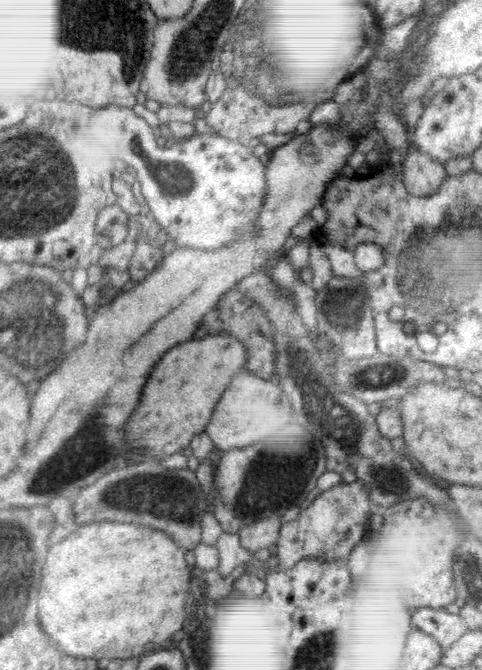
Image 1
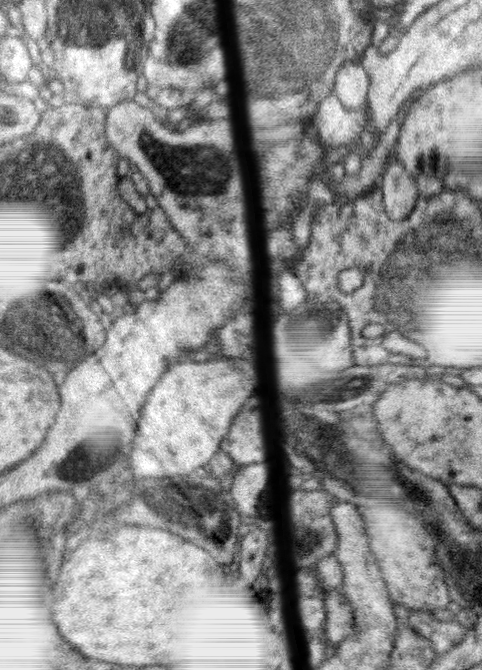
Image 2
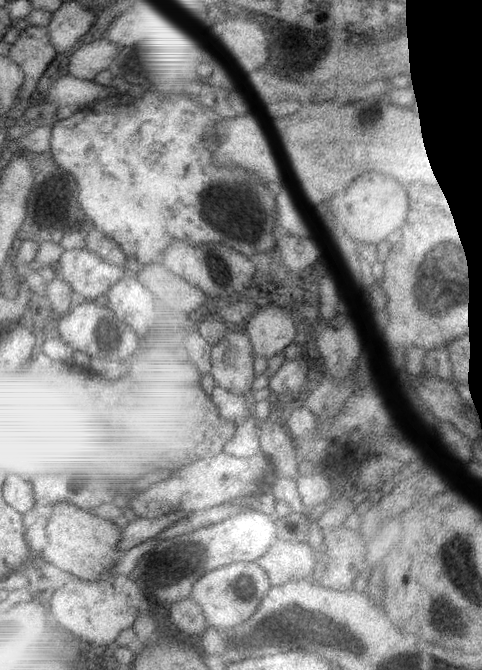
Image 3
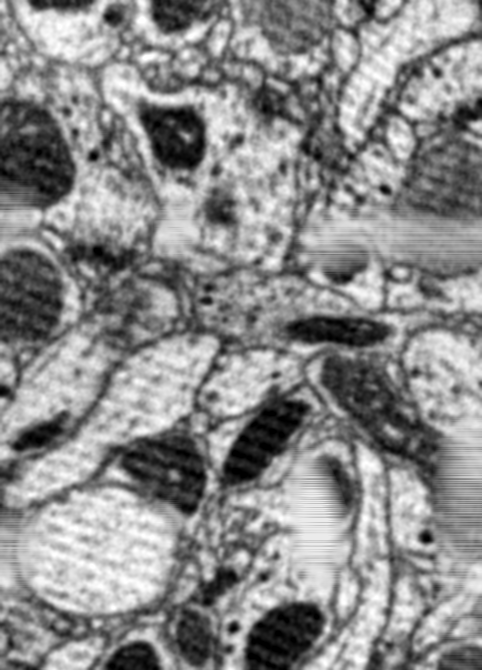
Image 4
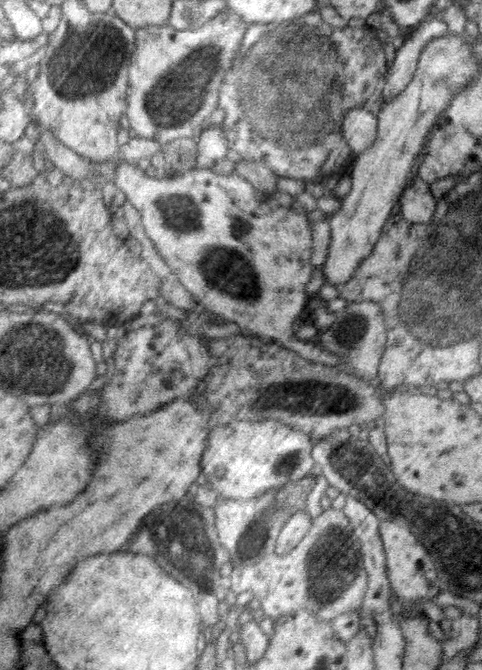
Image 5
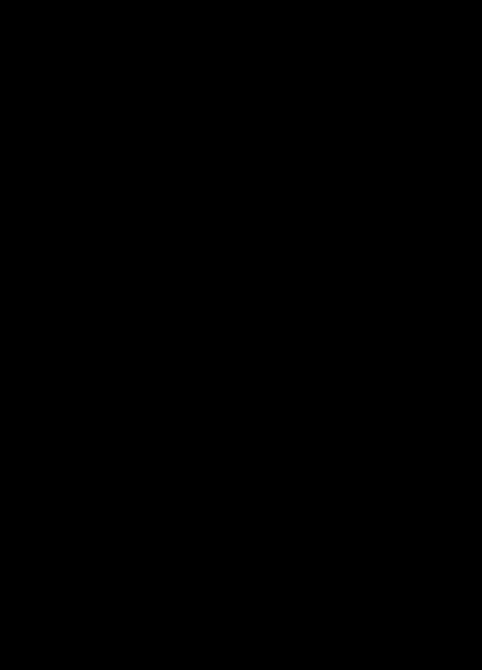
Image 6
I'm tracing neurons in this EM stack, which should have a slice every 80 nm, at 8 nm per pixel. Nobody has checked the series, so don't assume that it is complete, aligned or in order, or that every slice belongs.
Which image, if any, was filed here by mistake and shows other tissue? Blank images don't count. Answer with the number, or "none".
3

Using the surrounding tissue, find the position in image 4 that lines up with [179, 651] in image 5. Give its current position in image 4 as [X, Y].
[154, 576]

